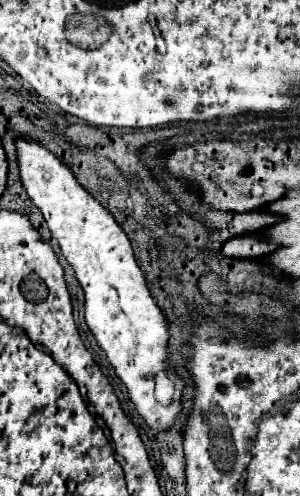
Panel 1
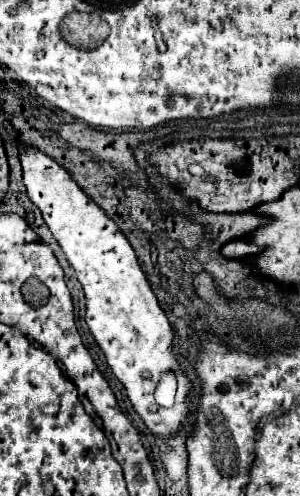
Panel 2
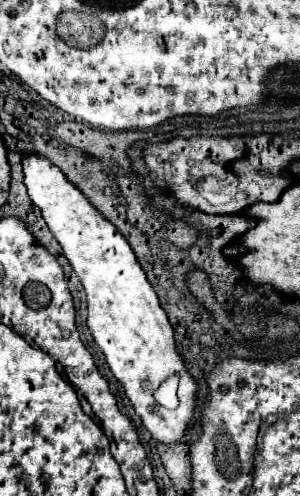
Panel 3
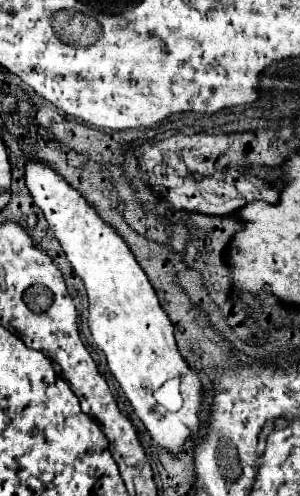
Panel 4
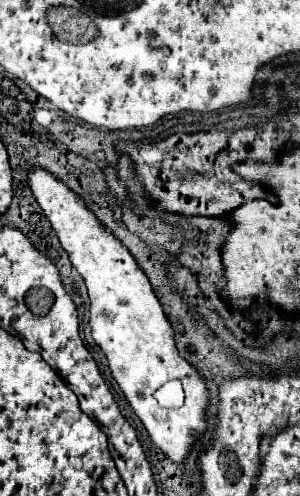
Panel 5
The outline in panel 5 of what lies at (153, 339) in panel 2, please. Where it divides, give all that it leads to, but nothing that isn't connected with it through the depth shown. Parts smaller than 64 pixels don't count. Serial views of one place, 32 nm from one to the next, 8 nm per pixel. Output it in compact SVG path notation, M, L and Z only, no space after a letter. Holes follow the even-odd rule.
M30 168L28 170L28 186L36 198L36 202L40 204L40 208L44 210L48 222L52 224L52 228L56 230L56 236L62 244L62 248L68 252L68 258L72 262L72 266L78 270L78 274L84 278L84 284L88 288L88 298L90 298L90 328L92 328L92 338L94 342L102 348L102 352L108 358L108 366L112 376L116 378L116 382L120 384L124 396L128 398L132 410L136 412L136 416L142 420L144 428L148 430L152 442L174 462L182 464L188 456L190 444L194 442L194 432L206 432L206 420L204 420L204 412L208 406L208 388L202 382L200 374L178 354L176 344L174 344L174 330L170 320L166 318L146 274L140 270L140 266L136 264L134 256L130 254L130 250L106 228L100 224L100 220L96 218L96 214L92 210L86 208L84 200L72 192L64 182L60 182L52 172L44 170L44 168ZM178 376L182 380L182 390L184 390L184 406L178 410L168 410L162 408L156 400L154 400L154 392L170 378Z

